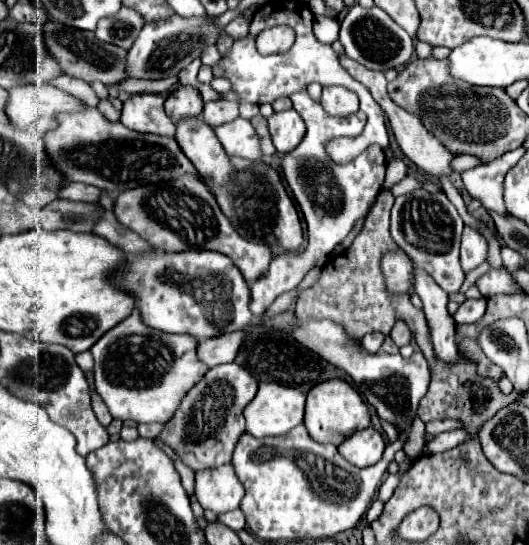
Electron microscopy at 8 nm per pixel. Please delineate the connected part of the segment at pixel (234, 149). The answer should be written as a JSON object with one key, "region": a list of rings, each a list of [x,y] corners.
{"region":[[[236,118],[228,124],[214,128],[214,132],[230,156],[240,156],[240,158],[250,158],[250,160],[262,158],[260,140],[248,120]]]}

